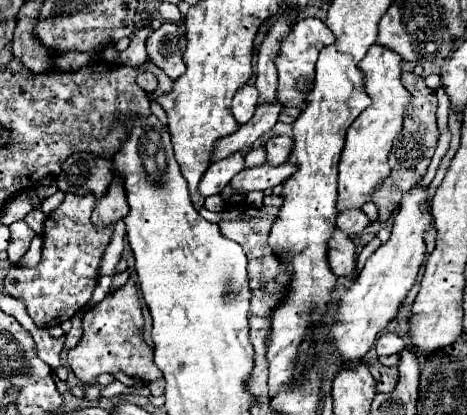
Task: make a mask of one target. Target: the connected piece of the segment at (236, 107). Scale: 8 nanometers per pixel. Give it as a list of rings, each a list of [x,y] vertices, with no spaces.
[[[246,83],[244,87],[238,89],[234,101],[232,101],[232,113],[236,117],[236,121],[242,125],[242,123],[248,123],[256,111],[256,105],[258,105],[258,89],[250,83]]]

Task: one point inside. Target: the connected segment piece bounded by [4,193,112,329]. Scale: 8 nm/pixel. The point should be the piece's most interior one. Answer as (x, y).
(62, 283)

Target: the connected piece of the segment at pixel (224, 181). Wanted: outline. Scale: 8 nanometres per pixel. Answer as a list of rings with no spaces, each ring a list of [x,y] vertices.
[[[232,153],[226,159],[214,161],[200,181],[200,193],[204,197],[220,193],[232,181],[232,177],[236,173],[240,173],[242,169],[244,169],[244,155],[242,153]]]

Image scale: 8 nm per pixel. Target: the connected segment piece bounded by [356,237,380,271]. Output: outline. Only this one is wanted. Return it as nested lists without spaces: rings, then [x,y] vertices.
[[[374,237],[362,251],[360,251],[360,255],[358,255],[358,259],[356,259],[356,269],[358,271],[362,271],[362,267],[364,267],[364,263],[366,263],[366,259],[376,251],[380,247],[380,239],[378,237]]]

